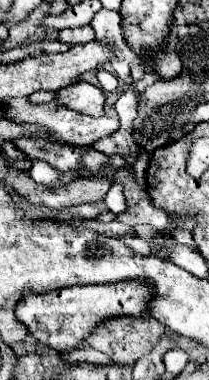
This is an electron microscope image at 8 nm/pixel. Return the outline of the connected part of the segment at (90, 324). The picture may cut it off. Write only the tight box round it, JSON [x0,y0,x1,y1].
[16,283,154,351]

